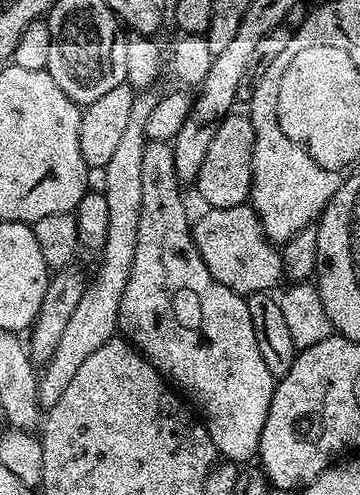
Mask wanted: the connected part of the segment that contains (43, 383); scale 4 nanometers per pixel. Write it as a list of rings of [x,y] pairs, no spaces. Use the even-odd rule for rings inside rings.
[[[142,89],[135,94],[132,101],[132,114],[128,116],[128,126],[118,148],[115,149],[108,165],[101,172],[102,186],[100,191],[106,196],[108,203],[108,227],[106,240],[100,248],[102,260],[98,263],[98,272],[86,284],[86,291],[80,297],[80,305],[72,313],[60,342],[56,345],[56,353],[41,368],[38,380],[38,402],[49,409],[60,401],[64,389],[76,377],[80,365],[100,349],[110,339],[115,338],[118,331],[118,314],[120,313],[120,297],[124,297],[124,289],[128,285],[128,277],[132,273],[132,261],[136,257],[136,233],[140,225],[140,209],[143,202],[142,159],[147,145],[146,126],[148,117],[152,117],[152,109],[156,109],[160,95],[154,89]]]

